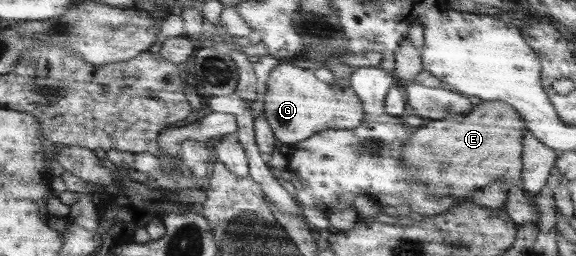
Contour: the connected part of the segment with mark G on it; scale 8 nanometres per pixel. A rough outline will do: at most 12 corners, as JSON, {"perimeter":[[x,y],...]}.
{"perimeter":[[281,60],[263,115],[278,145],[360,126],[348,84]]}

